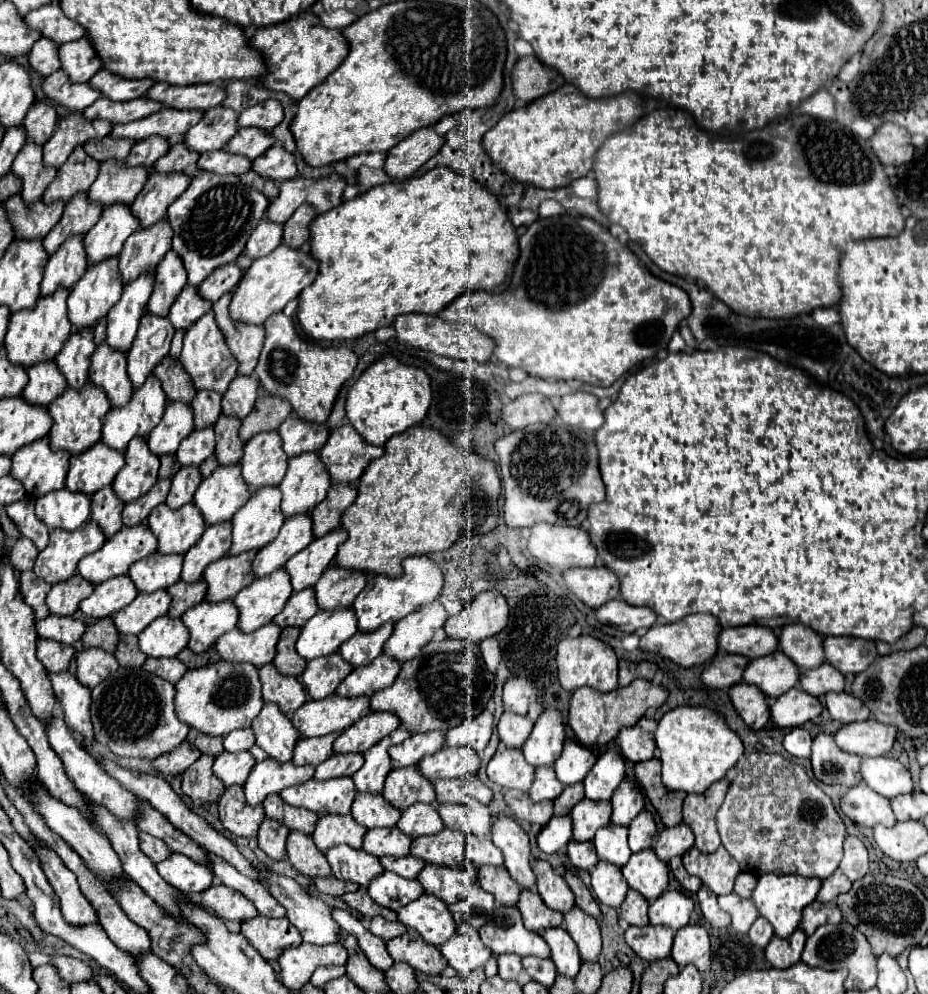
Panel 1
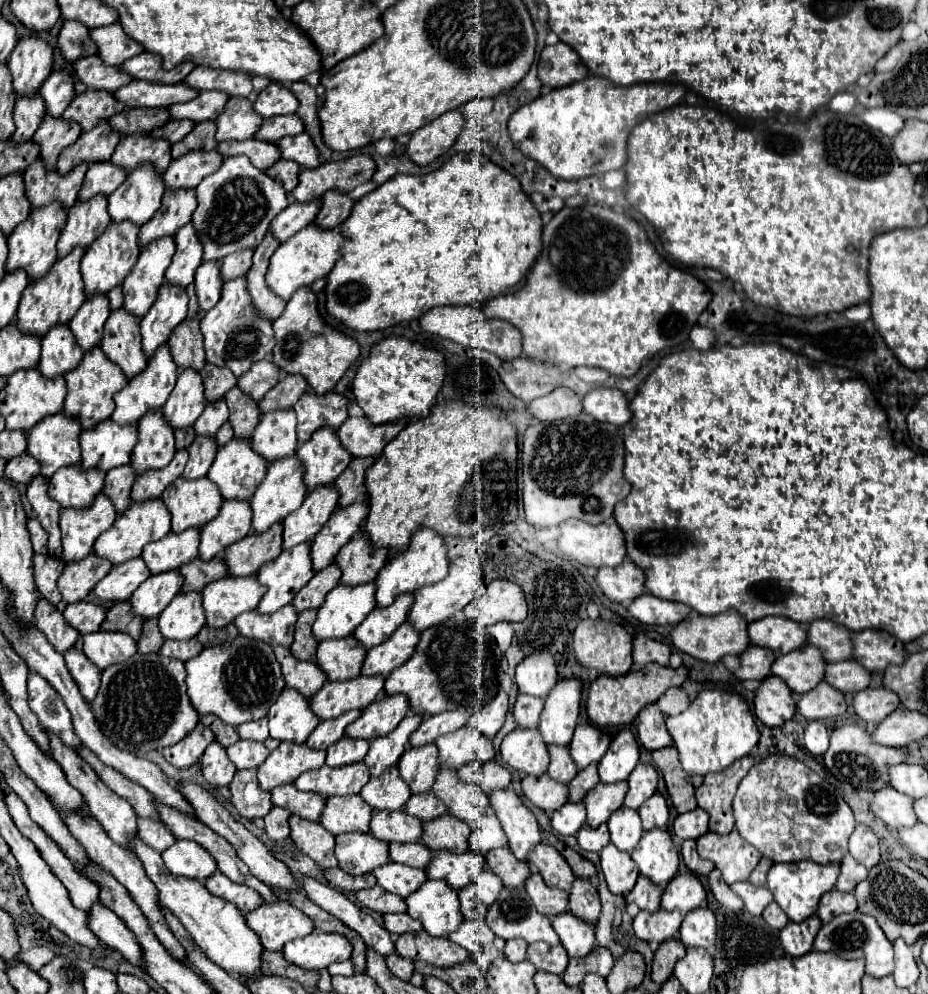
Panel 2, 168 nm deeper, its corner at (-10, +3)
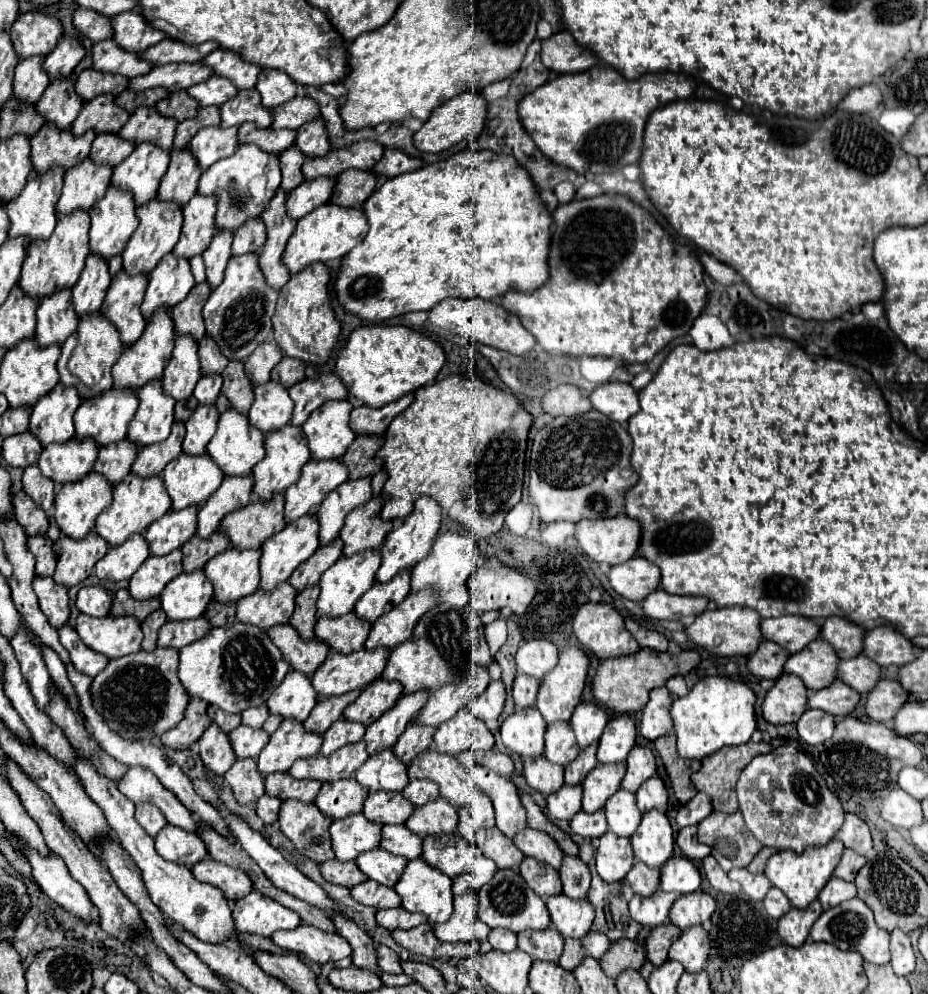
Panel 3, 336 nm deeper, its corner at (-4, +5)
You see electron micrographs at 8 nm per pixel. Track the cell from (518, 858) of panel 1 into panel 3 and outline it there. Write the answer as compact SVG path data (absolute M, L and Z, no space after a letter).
M468 764L472 780L490 796L496 810L496 828L512 838L526 828L526 812L520 804L520 796L510 778L492 772L480 764Z

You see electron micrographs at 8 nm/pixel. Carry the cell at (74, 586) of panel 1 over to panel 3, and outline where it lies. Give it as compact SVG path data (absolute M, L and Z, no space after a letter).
M92 530L82 540L72 540L62 534L56 540L54 548L58 554L54 580L70 588L84 582L90 576L90 572L94 570L94 564L108 550L108 542Z

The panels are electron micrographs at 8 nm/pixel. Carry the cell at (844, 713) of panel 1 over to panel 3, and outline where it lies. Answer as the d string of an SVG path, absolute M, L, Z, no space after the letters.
M880 680L878 686L868 694L866 714L876 722L886 722L908 702L910 694L896 680Z

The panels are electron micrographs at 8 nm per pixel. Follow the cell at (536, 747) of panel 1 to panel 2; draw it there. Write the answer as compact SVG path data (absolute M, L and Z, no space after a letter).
M576 678L558 682L548 694L542 716L540 716L540 726L538 726L548 746L550 744L558 744L558 746L570 744L574 728L578 726L580 694L582 694L582 686Z

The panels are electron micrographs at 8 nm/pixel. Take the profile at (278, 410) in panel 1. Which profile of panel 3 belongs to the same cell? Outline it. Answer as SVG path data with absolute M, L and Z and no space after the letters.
M284 356L284 360L280 360L280 364L272 372L272 380L278 380L288 388L304 378L306 378L306 362L290 356Z

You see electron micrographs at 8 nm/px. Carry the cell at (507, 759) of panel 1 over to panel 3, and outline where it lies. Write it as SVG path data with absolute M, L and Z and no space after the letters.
M522 708L512 712L500 728L500 738L506 748L522 758L534 758L544 752L546 722L538 708Z

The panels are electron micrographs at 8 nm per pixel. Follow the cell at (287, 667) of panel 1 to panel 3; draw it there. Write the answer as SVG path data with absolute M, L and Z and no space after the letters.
M310 586L306 590L302 590L296 596L296 610L290 618L290 624L298 630L298 634L304 640L314 638L314 624L316 624L316 598L320 594L318 586Z

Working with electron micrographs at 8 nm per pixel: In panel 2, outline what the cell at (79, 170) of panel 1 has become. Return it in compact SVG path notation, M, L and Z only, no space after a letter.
M100 122L92 132L80 134L76 144L72 144L58 162L58 172L64 176L78 164L94 164L94 162L108 162L120 136L112 132L108 122Z

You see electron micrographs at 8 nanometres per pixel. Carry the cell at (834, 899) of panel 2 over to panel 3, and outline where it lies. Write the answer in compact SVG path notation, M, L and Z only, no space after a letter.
M830 878L830 882L822 888L818 900L822 902L822 908L834 908L844 900L850 900L856 896L856 886L854 882L846 882L840 878Z

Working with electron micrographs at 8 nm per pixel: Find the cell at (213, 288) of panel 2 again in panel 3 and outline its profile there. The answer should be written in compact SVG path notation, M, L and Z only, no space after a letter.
M216 232L210 246L202 254L204 262L206 262L206 280L210 282L212 288L216 288L222 282L226 264L232 256L232 252L230 252L232 238L234 238L232 232Z

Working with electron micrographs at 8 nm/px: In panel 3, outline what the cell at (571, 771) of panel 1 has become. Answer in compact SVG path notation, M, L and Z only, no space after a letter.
M580 702L572 714L572 730L576 734L578 746L586 748L600 740L600 734L608 722L608 712L596 702Z

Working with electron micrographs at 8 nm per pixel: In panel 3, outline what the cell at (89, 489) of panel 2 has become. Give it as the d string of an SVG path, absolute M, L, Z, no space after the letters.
M70 438L62 444L48 444L42 448L38 466L44 476L56 484L68 484L82 480L92 468L98 456L98 444L94 440Z

